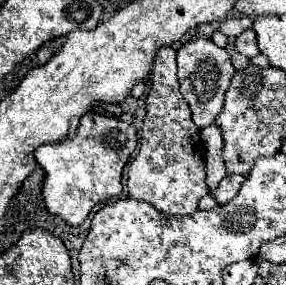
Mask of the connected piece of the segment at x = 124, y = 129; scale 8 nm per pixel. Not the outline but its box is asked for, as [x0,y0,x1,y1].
[35,114,135,226]

